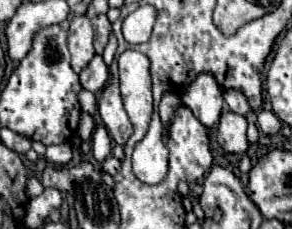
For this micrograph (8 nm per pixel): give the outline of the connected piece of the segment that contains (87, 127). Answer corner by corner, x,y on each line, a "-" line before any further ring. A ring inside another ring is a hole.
83,111
81,117
79,117
79,127
77,127
77,133
83,141
89,141
91,135
93,135
93,129
95,129
95,121
93,121
93,115

